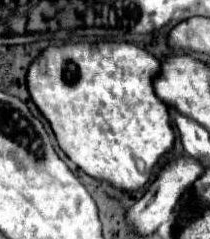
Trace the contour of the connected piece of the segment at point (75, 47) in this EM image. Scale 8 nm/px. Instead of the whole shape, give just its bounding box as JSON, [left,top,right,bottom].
[26,42,176,190]

